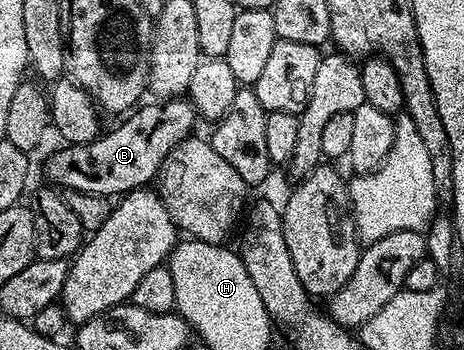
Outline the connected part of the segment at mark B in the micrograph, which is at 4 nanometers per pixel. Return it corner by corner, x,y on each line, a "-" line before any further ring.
165,99
157,104
161,105
142,104
140,107
134,108
122,120
126,121
118,129
113,129
110,133
102,132
93,141
89,141
85,145
66,144
61,147
65,149
51,154
45,161
45,177
49,180
46,182
50,186
60,187
65,191
74,189
110,199
133,192
134,189
148,186
151,183
149,181
151,179
153,181
162,172
162,166
173,149
194,132
192,131
193,124
198,124
199,121
197,110
189,104
188,100

